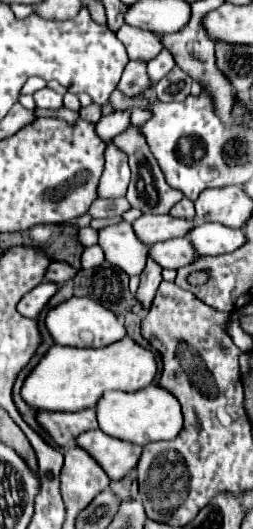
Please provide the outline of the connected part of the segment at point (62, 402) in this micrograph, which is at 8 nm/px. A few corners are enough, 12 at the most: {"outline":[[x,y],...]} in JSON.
{"outline":[[130,337],[102,349],[54,345],[22,397],[46,411],[96,407],[104,391],[156,377]]}

